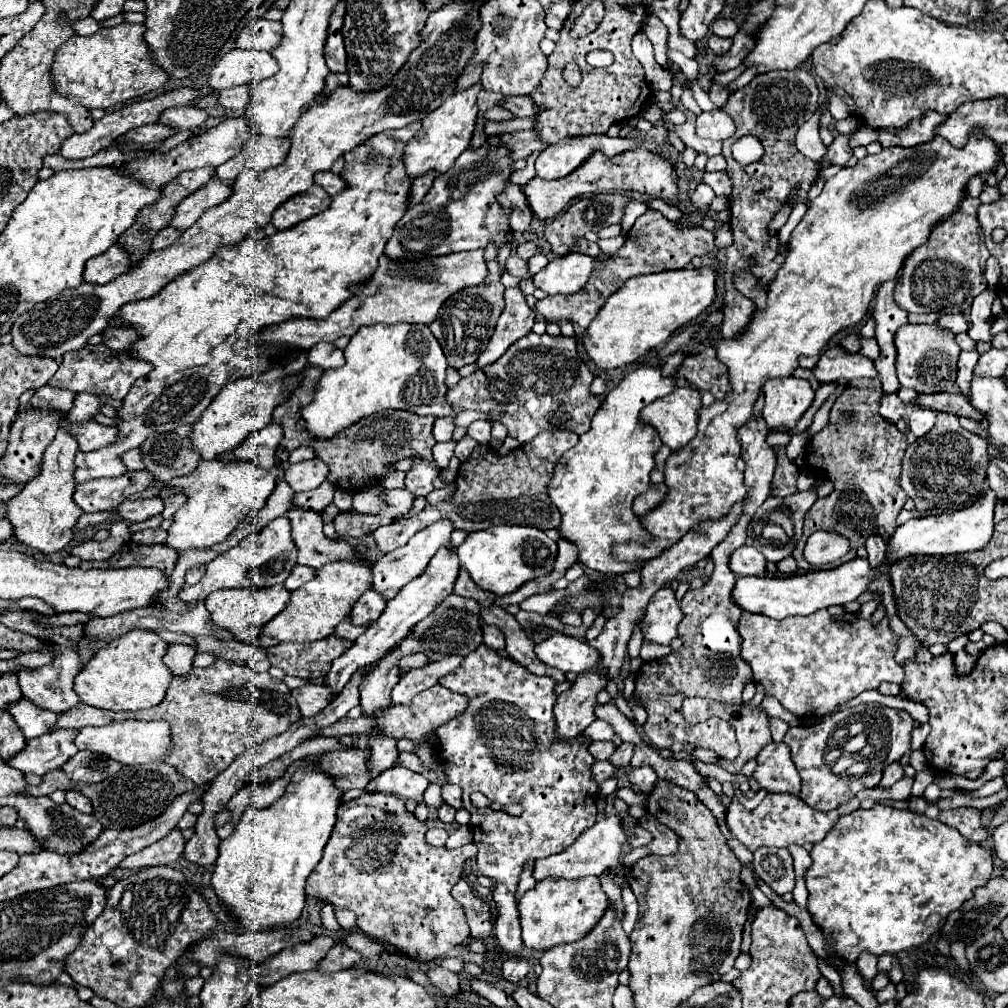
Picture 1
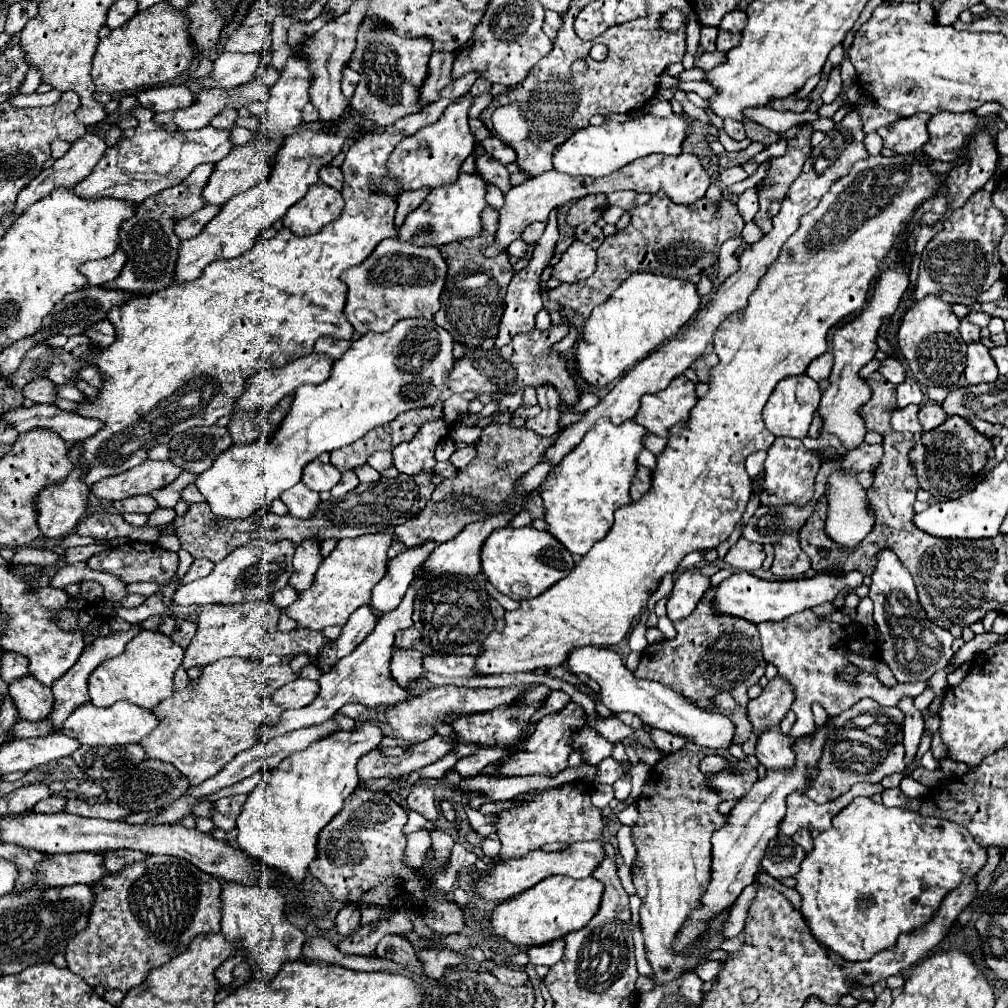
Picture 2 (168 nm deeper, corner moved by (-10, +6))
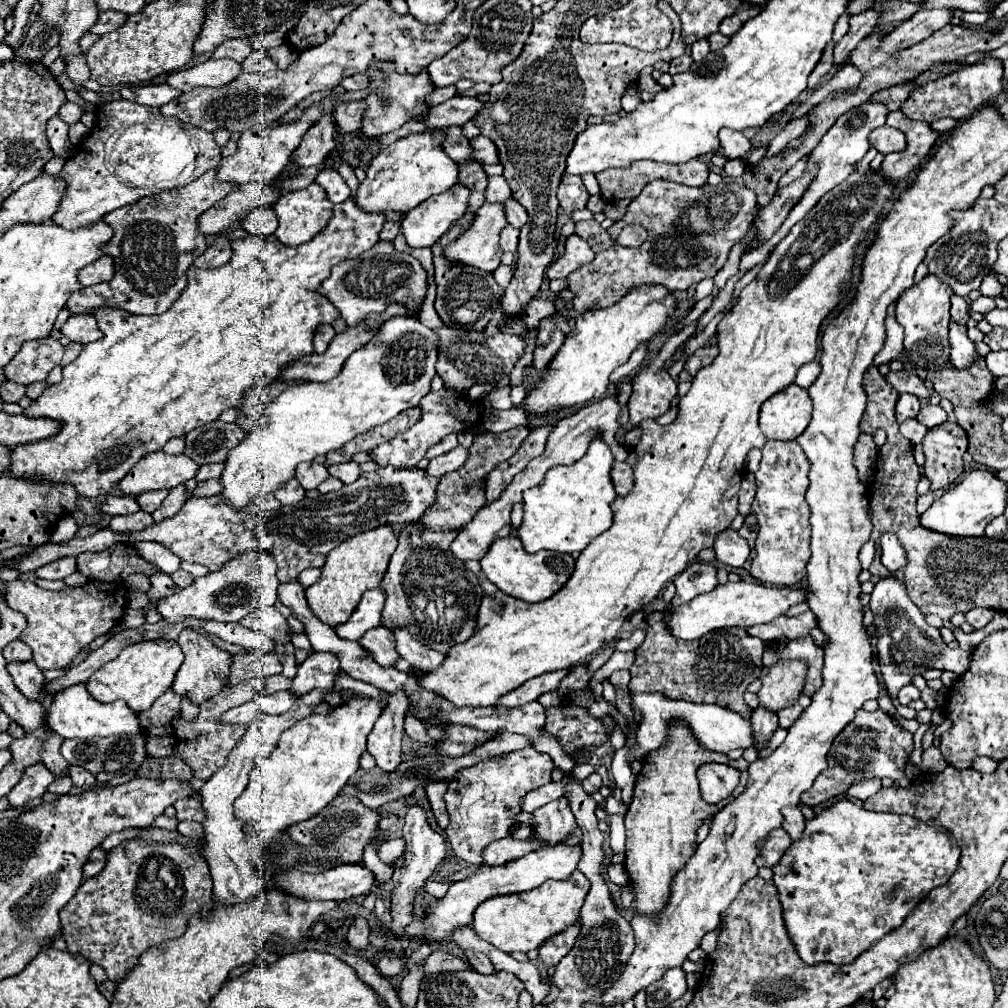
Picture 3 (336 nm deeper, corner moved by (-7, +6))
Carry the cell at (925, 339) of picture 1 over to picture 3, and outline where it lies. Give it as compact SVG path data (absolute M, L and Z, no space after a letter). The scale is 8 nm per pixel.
M928 274L912 288L904 290L896 302L896 318L906 330L904 346L910 354L910 360L916 366L924 368L940 368L950 360L950 344L948 344L948 322L950 322L950 296L952 288L948 284L940 284L936 276Z

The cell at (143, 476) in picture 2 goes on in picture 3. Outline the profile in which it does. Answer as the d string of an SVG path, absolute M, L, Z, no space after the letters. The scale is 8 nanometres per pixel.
M160 450L144 456L144 460L140 460L136 468L124 476L124 480L120 480L118 488L128 496L138 496L152 490L170 490L194 478L198 468L200 466L184 454L170 456Z

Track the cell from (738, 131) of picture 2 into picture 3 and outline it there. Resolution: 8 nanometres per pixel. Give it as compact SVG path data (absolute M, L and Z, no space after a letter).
M720 130L720 142L722 142L722 150L726 158L742 158L752 150L752 142L736 130Z

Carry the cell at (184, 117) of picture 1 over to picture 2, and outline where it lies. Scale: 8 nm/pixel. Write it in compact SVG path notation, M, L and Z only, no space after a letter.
M185 86L149 88L145 92L139 92L137 100L143 104L143 108L149 108L153 112L175 112L189 108L195 102L191 90Z

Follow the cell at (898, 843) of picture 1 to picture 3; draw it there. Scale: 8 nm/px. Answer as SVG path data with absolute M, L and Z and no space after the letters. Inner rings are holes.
M838 802L832 804L830 808L822 810L820 814L816 814L812 820L806 822L804 828L804 836L800 840L794 840L788 848L788 852L784 852L784 856L780 858L780 864L776 864L772 868L774 876L772 882L778 890L780 896L780 904L782 904L782 916L784 916L784 926L788 928L788 936L792 940L792 944L796 944L796 952L800 954L800 958L806 964L820 964L820 962L832 962L832 964L850 964L854 962L866 948L870 948L876 940L880 940L882 936L886 936L888 932L892 932L894 928L898 928L904 918L916 908L916 904L936 886L942 886L948 882L948 878L954 874L956 866L958 866L958 858L960 858L960 848L956 846L954 838L950 832L936 828L936 826L928 826L912 816L900 816L900 814L880 814L880 812L868 812L852 802ZM886 894L892 894L892 900L886 900Z

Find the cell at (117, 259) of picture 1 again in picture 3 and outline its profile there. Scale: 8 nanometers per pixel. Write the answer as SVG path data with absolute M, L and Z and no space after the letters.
M102 256L100 260L84 266L78 272L78 280L82 282L82 286L94 286L100 282L108 282L114 276L114 260L110 256Z

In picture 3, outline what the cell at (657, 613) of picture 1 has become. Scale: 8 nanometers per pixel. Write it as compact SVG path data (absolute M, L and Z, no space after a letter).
M692 562L680 576L674 578L676 596L672 598L672 606L680 606L690 602L694 596L702 592L712 592L718 586L716 566L708 562Z

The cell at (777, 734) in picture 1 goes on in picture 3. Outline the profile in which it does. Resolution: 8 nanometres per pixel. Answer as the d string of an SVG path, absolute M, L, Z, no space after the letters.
M794 704L794 706L790 706L790 708L782 708L782 710L778 712L780 728L790 728L790 726L800 718L802 710L804 710L804 708L802 708L800 704Z

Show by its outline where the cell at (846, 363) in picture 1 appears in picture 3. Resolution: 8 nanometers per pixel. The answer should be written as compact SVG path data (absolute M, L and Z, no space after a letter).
M888 372L886 380L900 392L900 394L914 394L920 400L922 398L930 398L932 390L926 388L926 384L916 376L916 374L908 374L908 372Z

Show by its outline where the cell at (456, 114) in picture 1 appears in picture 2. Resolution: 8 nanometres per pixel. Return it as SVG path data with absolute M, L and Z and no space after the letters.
M461 96L453 104L447 106L443 116L431 124L415 132L413 136L403 138L395 150L391 152L391 158L387 162L387 168L393 178L397 178L403 186L403 190L417 190L423 186L437 188L443 184L451 184L459 176L459 168L465 162L465 158L475 150L475 136L469 128L469 108L473 104L473 96Z

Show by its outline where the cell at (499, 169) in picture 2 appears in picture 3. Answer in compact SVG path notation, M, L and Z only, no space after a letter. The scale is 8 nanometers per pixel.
M450 126L450 128L442 128L446 134L446 140L442 144L442 148L446 150L446 154L454 160L454 162L470 162L472 160L472 152L470 152L470 142L468 138L464 138L462 128Z

